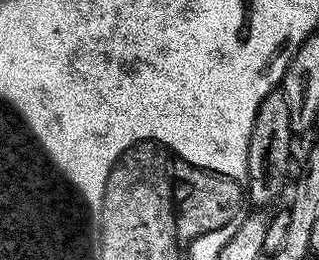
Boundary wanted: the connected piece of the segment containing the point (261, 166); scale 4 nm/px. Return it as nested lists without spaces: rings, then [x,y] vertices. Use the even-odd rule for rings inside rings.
[[[283,92],[271,93],[260,104],[250,131],[250,147],[246,155],[246,197],[251,204],[253,201],[256,205],[268,205],[283,191],[288,181],[288,168],[292,165],[292,140],[290,103],[286,103]]]

